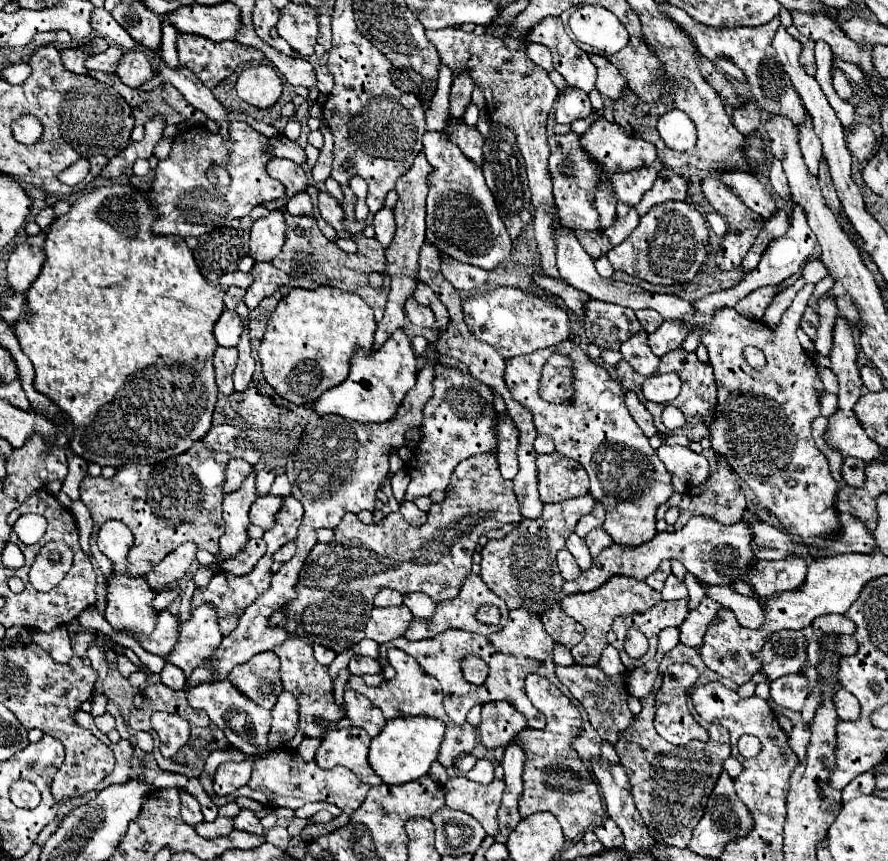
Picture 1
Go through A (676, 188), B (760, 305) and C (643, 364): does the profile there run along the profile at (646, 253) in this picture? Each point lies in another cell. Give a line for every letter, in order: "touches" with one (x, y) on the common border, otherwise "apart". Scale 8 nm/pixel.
A: touches (664, 202)
B: apart
C: apart

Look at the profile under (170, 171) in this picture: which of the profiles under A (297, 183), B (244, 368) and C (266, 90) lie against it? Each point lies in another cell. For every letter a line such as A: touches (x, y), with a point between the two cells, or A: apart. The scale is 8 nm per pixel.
A: touches (274, 177)
B: apart
C: apart

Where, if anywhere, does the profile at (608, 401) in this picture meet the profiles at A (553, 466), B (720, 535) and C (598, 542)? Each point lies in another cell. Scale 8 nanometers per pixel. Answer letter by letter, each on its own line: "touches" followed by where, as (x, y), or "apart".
A: touches (579, 463)
B: touches (635, 546)
C: touches (607, 534)

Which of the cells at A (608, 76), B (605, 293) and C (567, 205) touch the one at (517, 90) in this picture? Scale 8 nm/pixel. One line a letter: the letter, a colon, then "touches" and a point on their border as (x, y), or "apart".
A: apart
B: touches (554, 242)
C: touches (549, 172)

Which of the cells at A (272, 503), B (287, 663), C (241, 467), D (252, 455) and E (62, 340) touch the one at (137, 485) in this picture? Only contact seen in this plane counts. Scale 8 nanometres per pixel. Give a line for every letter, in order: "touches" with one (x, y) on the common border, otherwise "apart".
A: apart
B: apart
C: touches (224, 476)
D: touches (214, 449)
E: touches (161, 460)

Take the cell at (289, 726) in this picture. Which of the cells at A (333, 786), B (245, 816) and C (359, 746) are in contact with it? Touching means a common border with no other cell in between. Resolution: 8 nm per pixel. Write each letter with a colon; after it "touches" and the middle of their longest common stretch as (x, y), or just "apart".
A: touches (279, 747)
B: apart
C: apart

